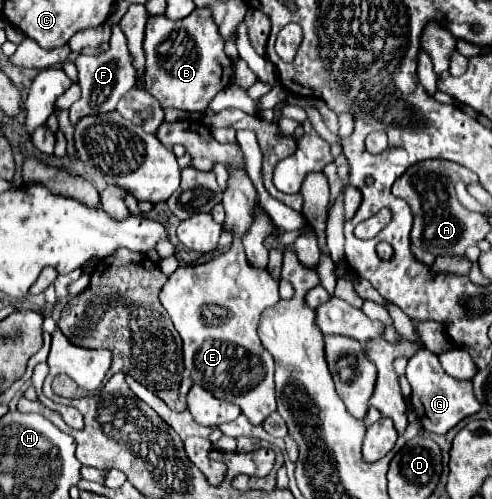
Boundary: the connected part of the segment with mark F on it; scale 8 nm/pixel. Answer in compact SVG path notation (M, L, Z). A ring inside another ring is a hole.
M120 25L112 26L112 35L109 41L109 49L102 55L78 55L78 85L82 87L82 97L70 107L70 121L76 125L76 121L84 115L96 115L96 113L108 113L116 109L118 99L130 91L136 85L136 69L134 61L130 61L130 51L126 45L126 35L122 33Z

